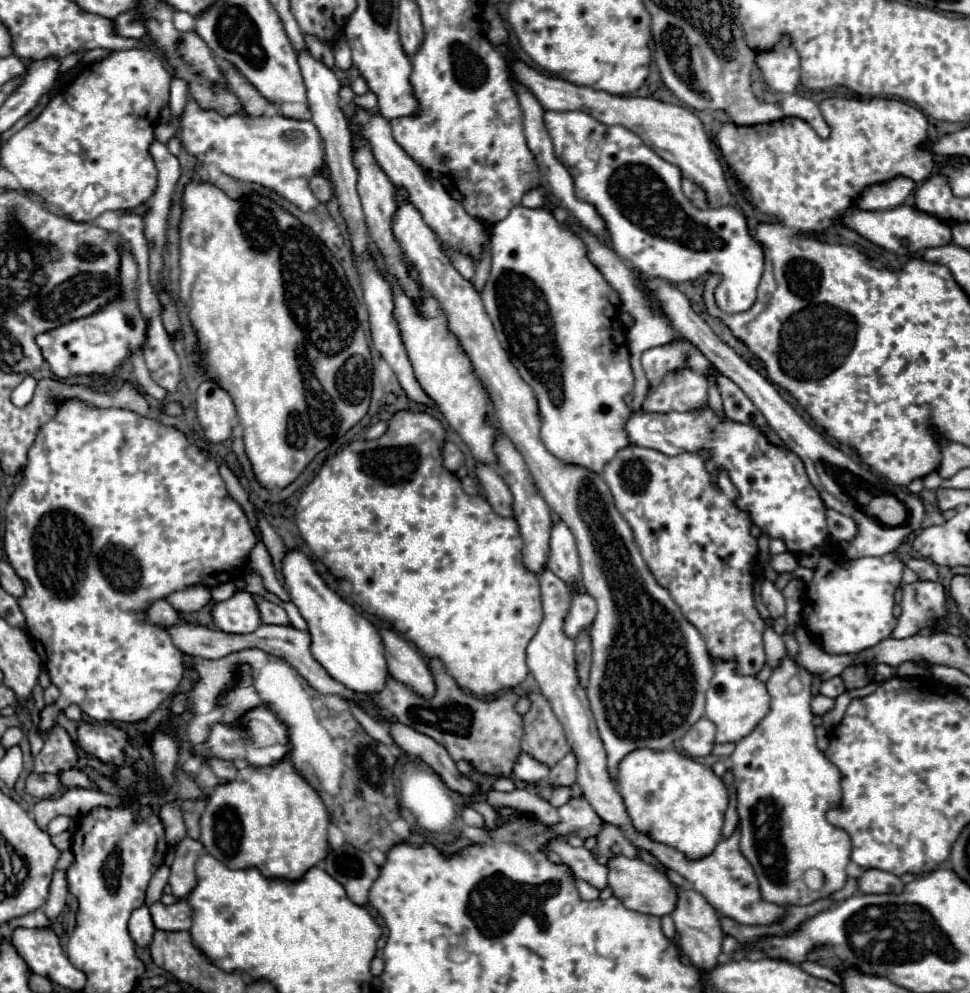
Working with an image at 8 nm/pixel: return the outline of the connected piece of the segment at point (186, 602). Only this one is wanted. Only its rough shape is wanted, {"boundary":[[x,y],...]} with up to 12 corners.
{"boundary":[[201,585],[171,593],[167,601],[179,613],[199,611],[211,599]]}

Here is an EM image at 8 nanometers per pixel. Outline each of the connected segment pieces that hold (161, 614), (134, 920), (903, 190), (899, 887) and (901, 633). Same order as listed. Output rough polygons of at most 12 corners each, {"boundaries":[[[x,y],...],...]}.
{"boundaries":[[[165,599],[147,611],[151,623],[173,627],[183,623]],[[147,905],[131,913],[129,933],[139,947],[151,943],[155,925]],[[905,177],[867,187],[857,207],[893,209],[905,201],[915,183]],[[863,869],[861,893],[899,893],[903,881],[897,875]],[[939,581],[903,585],[893,637],[911,637],[945,615]]]}

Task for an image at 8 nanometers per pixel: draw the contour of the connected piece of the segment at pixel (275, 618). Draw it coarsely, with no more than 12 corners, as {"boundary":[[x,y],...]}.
{"boundary":[[253,595],[263,623],[291,625],[283,607]]}

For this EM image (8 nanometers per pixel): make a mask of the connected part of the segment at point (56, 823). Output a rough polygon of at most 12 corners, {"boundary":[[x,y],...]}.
{"boundary":[[57,817],[49,823],[49,835],[71,827],[71,817]]}

